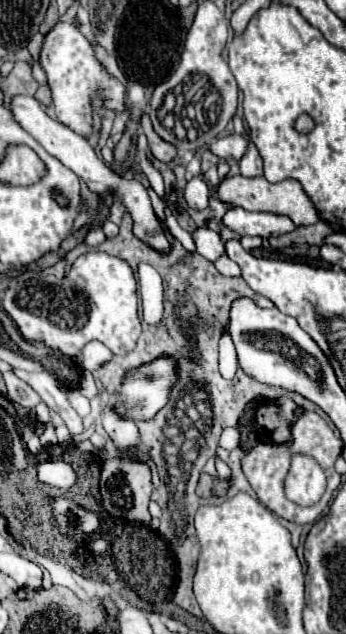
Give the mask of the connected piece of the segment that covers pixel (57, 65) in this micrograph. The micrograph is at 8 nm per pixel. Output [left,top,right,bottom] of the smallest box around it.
[40,23,126,137]

